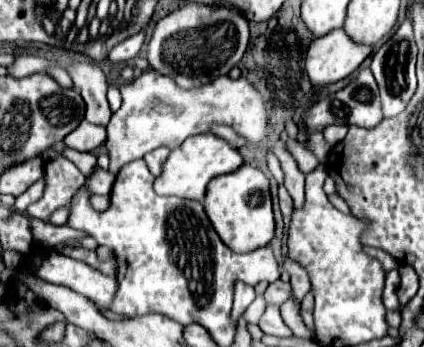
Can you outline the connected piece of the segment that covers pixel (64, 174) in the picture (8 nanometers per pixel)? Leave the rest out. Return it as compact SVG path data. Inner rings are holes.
M57 156L45 164L45 192L43 196L27 208L27 214L39 220L47 220L47 216L67 204L75 190L79 190L85 184L85 176L79 172L79 168L69 162L63 156Z

